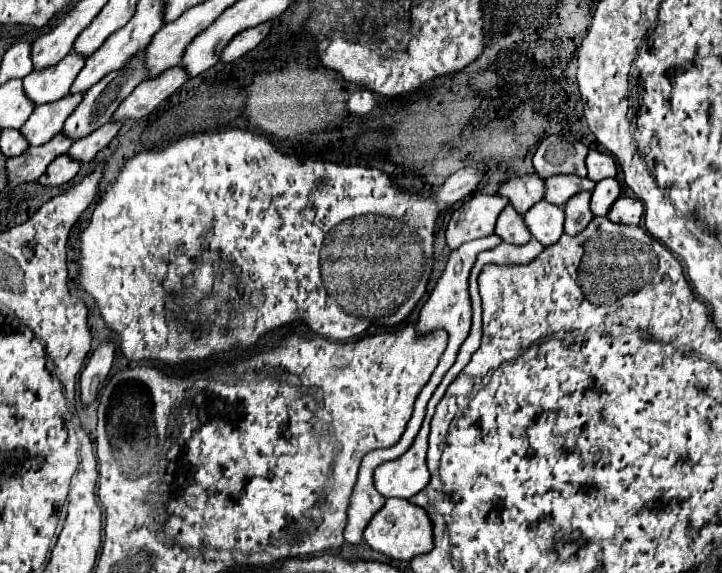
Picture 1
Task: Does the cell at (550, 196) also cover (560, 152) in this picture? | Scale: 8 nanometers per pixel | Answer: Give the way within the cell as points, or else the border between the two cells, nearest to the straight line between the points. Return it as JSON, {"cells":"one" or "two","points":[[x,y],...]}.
{"cells":"two","points":[[544,181],[547,178],[550,178],[551,176],[556,176],[559,174],[570,174],[580,176],[583,178],[587,177]]}

